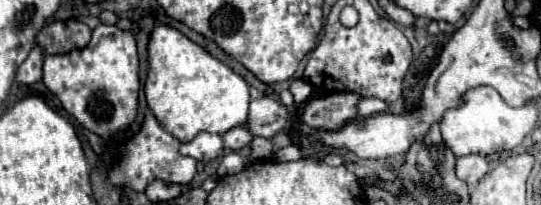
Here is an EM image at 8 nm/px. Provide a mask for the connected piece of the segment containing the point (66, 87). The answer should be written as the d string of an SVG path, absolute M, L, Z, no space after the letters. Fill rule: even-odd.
M100 24L92 32L92 40L86 48L72 50L70 54L44 56L42 82L54 96L58 96L62 108L84 128L110 140L120 130L128 128L136 116L140 90L136 40L116 26Z

